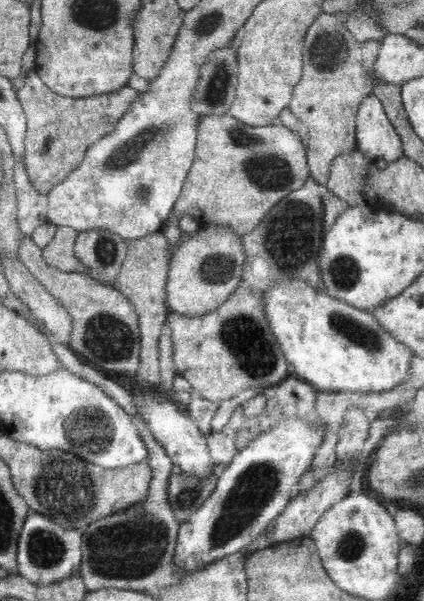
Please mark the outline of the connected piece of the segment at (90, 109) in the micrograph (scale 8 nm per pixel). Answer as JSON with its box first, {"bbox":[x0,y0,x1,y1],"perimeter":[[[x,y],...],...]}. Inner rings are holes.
{"bbox":[18,69,139,196],"perimeter":[[[32,69],[18,92],[18,99],[27,116],[27,130],[24,134],[26,156],[23,162],[36,190],[46,196],[54,186],[65,180],[70,171],[78,168],[88,147],[111,133],[118,119],[130,110],[139,94],[138,90],[124,86],[106,94],[84,98],[65,97],[50,90],[37,71]]]}

